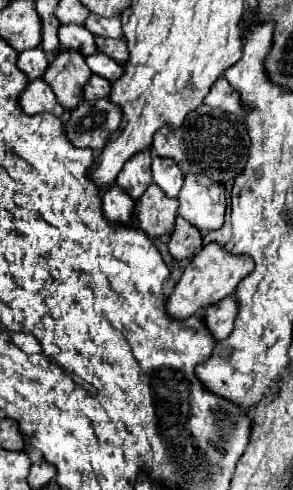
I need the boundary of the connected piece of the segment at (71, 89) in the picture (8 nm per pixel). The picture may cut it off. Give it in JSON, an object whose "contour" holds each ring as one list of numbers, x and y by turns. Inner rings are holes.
{"contour":[[61,51,51,61,43,79,55,91,59,105,65,111,73,111,83,101,83,87,91,79,91,69,77,51]]}

